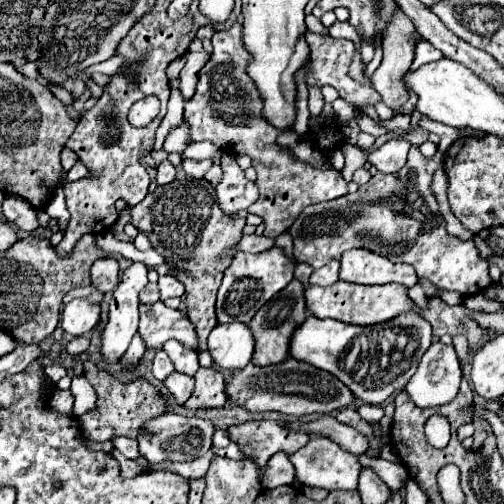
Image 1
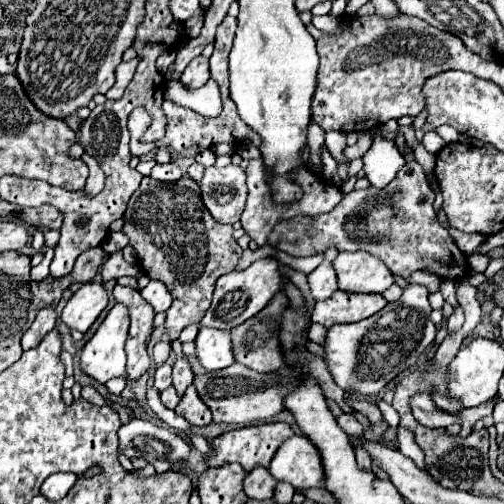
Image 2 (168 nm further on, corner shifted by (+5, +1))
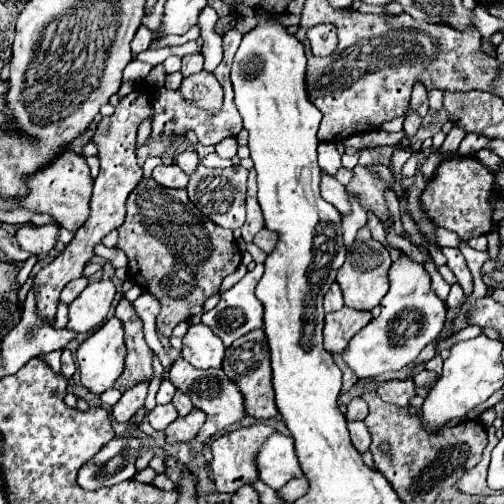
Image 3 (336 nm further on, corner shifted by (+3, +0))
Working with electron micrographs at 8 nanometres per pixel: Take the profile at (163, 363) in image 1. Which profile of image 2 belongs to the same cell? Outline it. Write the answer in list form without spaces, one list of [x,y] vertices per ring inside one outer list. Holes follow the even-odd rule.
[[[163,364],[163,366],[159,366],[159,368],[155,370],[155,388],[157,388],[159,392],[163,392],[163,390],[167,390],[169,386],[171,386],[171,366]]]

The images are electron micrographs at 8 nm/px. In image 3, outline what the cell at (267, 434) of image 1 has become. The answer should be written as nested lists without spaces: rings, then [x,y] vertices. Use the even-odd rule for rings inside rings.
[[[251,425],[251,427],[241,427],[237,431],[225,433],[211,443],[213,459],[209,463],[209,469],[213,471],[213,481],[219,493],[235,493],[241,485],[259,479],[257,453],[269,435],[273,435],[273,429],[269,425]]]

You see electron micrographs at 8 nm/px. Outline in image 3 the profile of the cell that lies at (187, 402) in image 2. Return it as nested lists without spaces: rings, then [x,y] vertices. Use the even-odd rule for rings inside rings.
[[[193,407],[189,415],[175,419],[175,421],[165,429],[167,441],[169,441],[169,443],[177,443],[177,441],[179,441],[179,443],[181,443],[181,441],[193,439],[193,437],[199,433],[199,429],[201,429],[201,425],[205,423],[205,419],[207,419],[207,415],[205,415],[203,411],[199,411],[197,407]]]

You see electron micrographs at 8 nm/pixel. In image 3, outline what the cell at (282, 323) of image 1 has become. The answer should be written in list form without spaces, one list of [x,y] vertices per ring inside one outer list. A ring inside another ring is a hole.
[[[253,329],[249,335],[243,335],[241,339],[235,339],[225,351],[225,363],[223,371],[227,373],[229,379],[237,381],[241,387],[241,393],[245,395],[245,411],[247,415],[255,419],[269,419],[277,415],[275,407],[275,393],[273,393],[273,377],[271,377],[271,361],[269,361],[269,345],[265,339],[263,329]]]

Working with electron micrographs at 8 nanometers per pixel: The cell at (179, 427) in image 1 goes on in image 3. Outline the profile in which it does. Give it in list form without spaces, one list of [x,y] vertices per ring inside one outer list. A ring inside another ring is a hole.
[[[115,437],[91,461],[87,461],[77,477],[83,489],[99,489],[115,485],[135,475],[135,459],[145,449],[141,437]]]

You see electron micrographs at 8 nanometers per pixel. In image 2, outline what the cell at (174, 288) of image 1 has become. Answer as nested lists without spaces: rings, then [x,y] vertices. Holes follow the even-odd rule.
[[[151,280],[143,290],[141,290],[141,296],[153,306],[155,312],[163,312],[171,306],[171,294],[169,290],[163,286],[163,282],[159,280]]]

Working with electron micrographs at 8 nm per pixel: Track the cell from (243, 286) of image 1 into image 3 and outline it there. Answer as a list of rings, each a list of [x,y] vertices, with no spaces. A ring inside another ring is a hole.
[[[259,263],[259,265],[255,265],[255,269],[247,271],[247,275],[245,275],[239,283],[235,283],[235,285],[233,285],[231,289],[227,289],[227,291],[223,291],[219,303],[217,303],[211,311],[207,311],[207,313],[201,315],[201,323],[209,325],[209,327],[213,329],[213,333],[217,333],[219,339],[221,339],[227,347],[229,347],[237,337],[241,337],[241,335],[249,333],[251,329],[257,329],[257,327],[263,325],[263,303],[255,297],[255,287],[257,287],[261,275],[263,275],[263,265]]]

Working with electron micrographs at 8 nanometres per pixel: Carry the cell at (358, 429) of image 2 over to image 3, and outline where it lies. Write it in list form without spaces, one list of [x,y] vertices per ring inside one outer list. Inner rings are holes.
[[[355,397],[349,405],[347,405],[347,421],[361,421],[367,417],[367,403],[361,397]]]

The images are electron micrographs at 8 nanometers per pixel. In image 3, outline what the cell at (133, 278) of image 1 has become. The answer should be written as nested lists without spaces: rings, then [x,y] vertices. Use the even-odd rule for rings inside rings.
[[[111,317],[103,327],[99,327],[89,339],[85,339],[77,349],[77,365],[81,373],[81,383],[91,391],[101,395],[111,389],[113,383],[121,377],[125,367],[125,341],[123,341],[123,323],[117,317]]]

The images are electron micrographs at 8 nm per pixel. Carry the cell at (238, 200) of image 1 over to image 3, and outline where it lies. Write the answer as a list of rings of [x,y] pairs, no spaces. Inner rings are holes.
[[[199,165],[187,185],[189,199],[201,209],[201,213],[225,229],[239,229],[245,223],[245,191],[247,169],[241,165],[231,165],[227,169],[207,169]]]

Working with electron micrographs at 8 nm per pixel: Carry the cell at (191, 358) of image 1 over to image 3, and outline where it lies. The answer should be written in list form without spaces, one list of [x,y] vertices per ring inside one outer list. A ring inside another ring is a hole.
[[[175,391],[175,397],[173,397],[173,405],[177,407],[177,411],[179,411],[179,415],[187,415],[189,411],[191,411],[191,407],[193,407],[193,403],[191,403],[191,399],[189,397],[185,397],[185,393],[183,391]]]

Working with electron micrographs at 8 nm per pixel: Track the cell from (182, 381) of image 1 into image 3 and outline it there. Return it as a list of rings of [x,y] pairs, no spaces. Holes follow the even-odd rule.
[[[165,403],[165,405],[157,405],[151,413],[149,413],[149,423],[153,429],[163,431],[173,419],[177,419],[177,409],[173,403]]]

